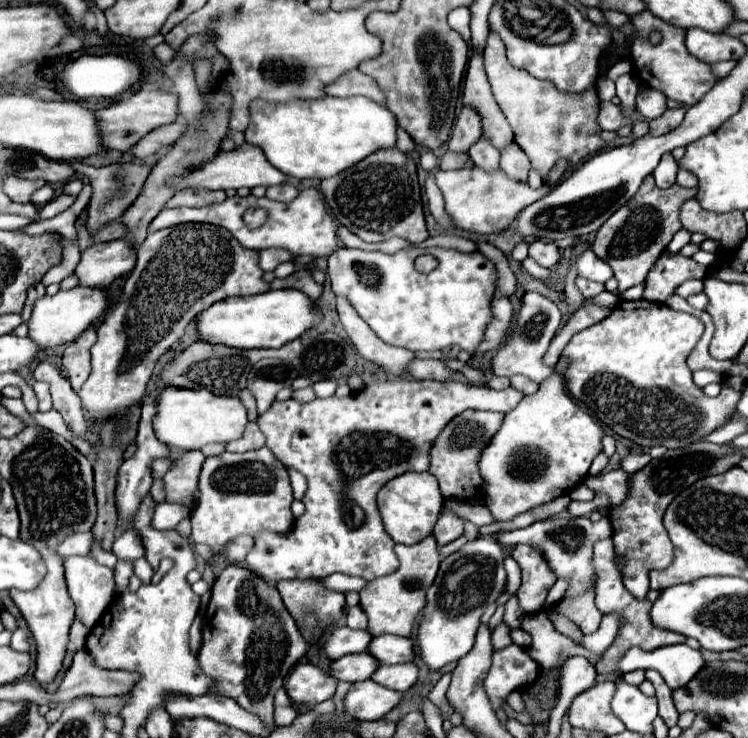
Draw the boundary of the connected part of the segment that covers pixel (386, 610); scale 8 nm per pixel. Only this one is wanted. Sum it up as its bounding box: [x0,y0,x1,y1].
[359,536,439,636]

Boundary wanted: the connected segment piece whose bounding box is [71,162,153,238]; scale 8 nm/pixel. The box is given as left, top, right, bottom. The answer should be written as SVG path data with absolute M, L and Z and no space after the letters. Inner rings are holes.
M73 162L71 164L75 168L75 172L81 172L85 174L89 180L91 180L91 186L93 186L93 196L91 196L91 206L89 206L89 220L87 220L87 232L91 238L95 238L97 230L109 222L115 222L123 216L123 212L133 204L133 200L139 196L151 168L153 168L153 162L151 164L109 164L109 166L103 166L103 168L95 168L95 166L87 166L83 162ZM127 186L127 194L123 198L119 198L119 188Z

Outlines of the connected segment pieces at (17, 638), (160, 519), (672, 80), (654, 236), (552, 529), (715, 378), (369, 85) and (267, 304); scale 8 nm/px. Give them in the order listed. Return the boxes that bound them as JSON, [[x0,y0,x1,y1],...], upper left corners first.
[[11,628,29,652],[151,502,189,530],[599,10,717,106],[591,176,695,294],[499,516,611,598],[693,369,722,388],[325,70,385,104],[195,290,321,350]]

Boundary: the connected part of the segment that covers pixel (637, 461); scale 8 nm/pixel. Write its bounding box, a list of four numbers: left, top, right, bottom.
[621,454,651,474]

